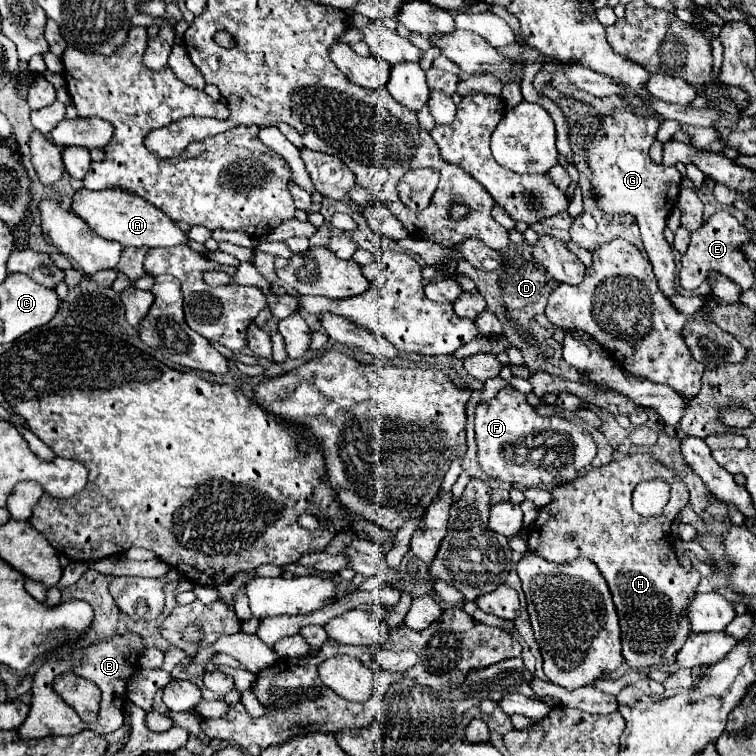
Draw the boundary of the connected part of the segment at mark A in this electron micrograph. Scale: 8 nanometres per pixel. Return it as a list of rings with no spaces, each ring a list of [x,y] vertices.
[[[78,190],[72,198],[72,212],[86,220],[86,224],[106,240],[116,240],[122,246],[176,246],[186,244],[186,234],[158,208],[148,204],[136,194],[128,194],[124,190]]]

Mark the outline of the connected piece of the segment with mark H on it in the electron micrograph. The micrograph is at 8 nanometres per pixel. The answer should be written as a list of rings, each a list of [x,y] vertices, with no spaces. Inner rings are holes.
[[[632,454],[608,466],[592,468],[572,484],[550,490],[552,502],[540,508],[538,518],[528,528],[530,552],[548,562],[564,564],[574,558],[590,558],[608,582],[620,628],[622,656],[630,668],[672,664],[674,654],[690,634],[686,604],[700,582],[696,570],[686,572],[668,544],[670,524],[688,504],[688,490],[674,472],[654,462],[648,454]],[[660,478],[670,484],[670,500],[660,516],[644,518],[632,510],[632,492],[644,482]]]

